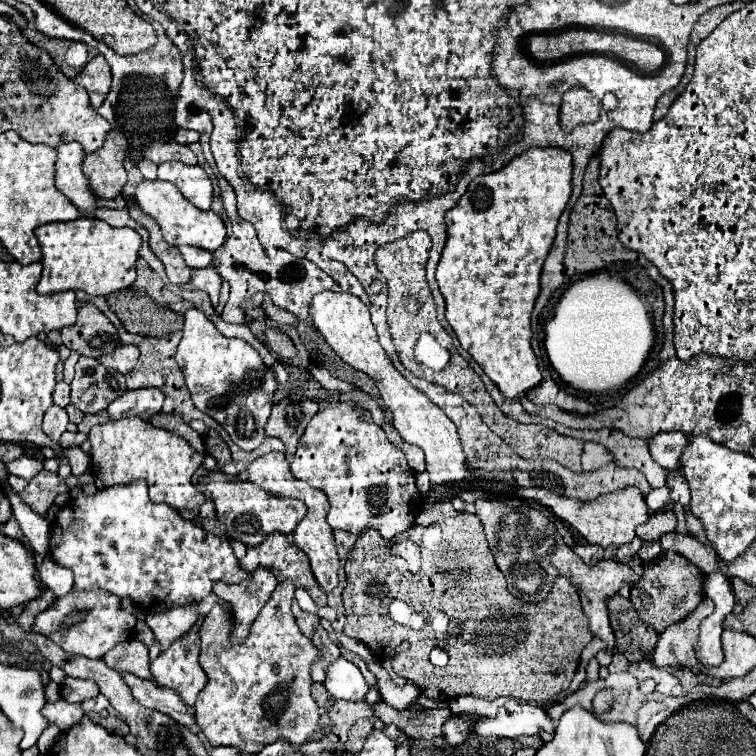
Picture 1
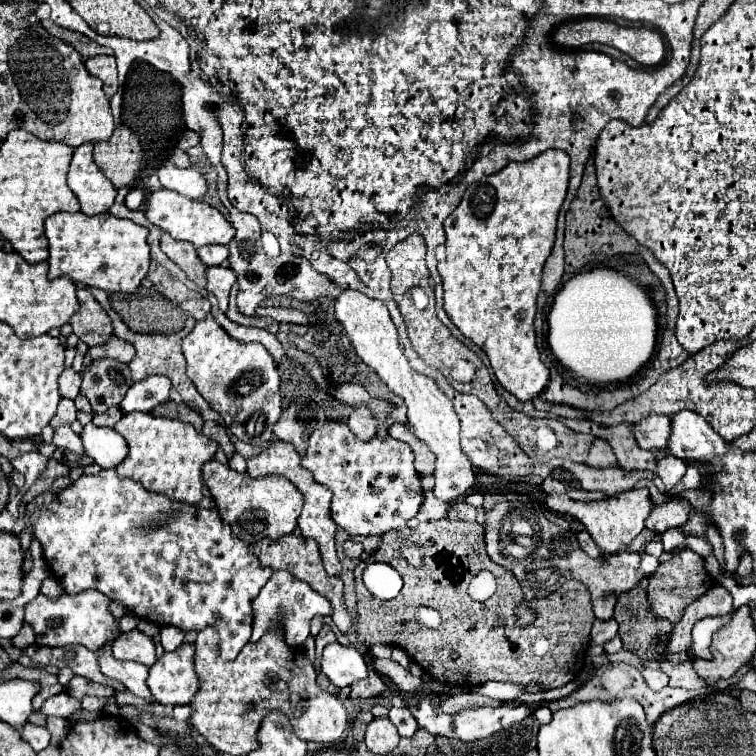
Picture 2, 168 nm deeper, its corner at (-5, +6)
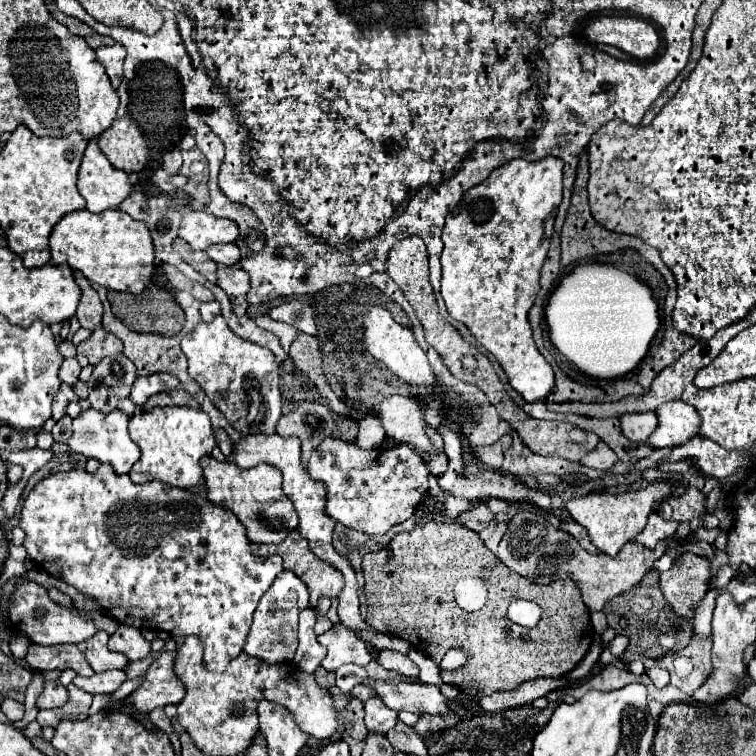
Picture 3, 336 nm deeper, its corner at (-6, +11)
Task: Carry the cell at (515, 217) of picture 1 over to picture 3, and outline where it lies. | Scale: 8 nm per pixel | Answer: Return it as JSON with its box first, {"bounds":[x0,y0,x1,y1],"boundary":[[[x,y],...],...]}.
{"bounds":[441,157,563,403],"boundary":[[[543,157],[539,161],[513,159],[497,167],[483,183],[463,193],[463,201],[447,215],[443,227],[445,249],[441,253],[441,297],[453,319],[467,325],[479,345],[483,345],[503,367],[511,387],[523,395],[527,403],[543,401],[553,389],[553,369],[535,347],[527,313],[539,293],[539,271],[547,257],[557,207],[561,203],[563,161],[559,157]]]}

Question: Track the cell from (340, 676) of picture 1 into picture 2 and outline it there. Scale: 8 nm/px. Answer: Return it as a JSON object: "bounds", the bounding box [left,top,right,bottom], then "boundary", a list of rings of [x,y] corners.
{"bounds":[320,642,368,688],"boundary":[[[340,642],[328,644],[324,648],[320,670],[338,688],[352,686],[356,680],[368,676],[368,668],[362,654],[354,646],[342,646]]]}

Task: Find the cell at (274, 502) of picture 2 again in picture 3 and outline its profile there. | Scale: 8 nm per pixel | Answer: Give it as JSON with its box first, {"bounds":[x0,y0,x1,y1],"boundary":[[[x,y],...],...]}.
{"bounds":[201,455,299,543],"boundary":[[[207,455],[201,461],[203,477],[207,483],[207,499],[215,505],[231,509],[241,525],[247,529],[247,537],[253,543],[281,543],[299,523],[297,511],[291,499],[283,493],[283,477],[273,465],[257,465],[253,469],[239,469],[235,463],[217,461]]]}

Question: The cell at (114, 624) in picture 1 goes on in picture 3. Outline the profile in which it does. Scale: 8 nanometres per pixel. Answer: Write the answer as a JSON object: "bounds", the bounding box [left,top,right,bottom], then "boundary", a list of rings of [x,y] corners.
{"bounds":[9,581,97,645],"boundary":[[[23,581],[23,585],[19,589],[15,589],[9,625],[15,627],[17,631],[23,631],[33,643],[39,643],[39,645],[83,643],[97,633],[97,627],[95,627],[91,617],[87,617],[81,611],[69,609],[65,605],[51,601],[49,595],[47,595],[47,589],[33,583],[33,581]]]}

